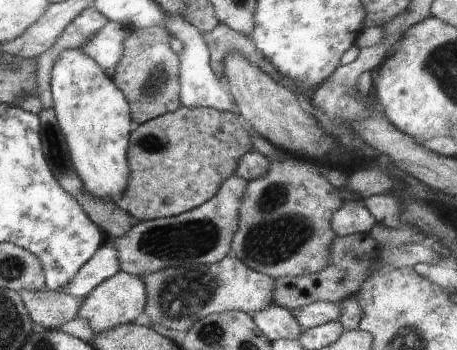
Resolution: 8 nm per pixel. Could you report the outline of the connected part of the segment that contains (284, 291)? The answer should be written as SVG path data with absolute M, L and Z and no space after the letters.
M351 234L334 238L332 252L330 252L330 264L326 270L308 276L284 276L275 278L274 303L289 311L296 312L302 306L308 306L312 302L329 302L341 305L348 298L352 298L362 288L362 284L368 277L380 267L380 245L370 234Z

